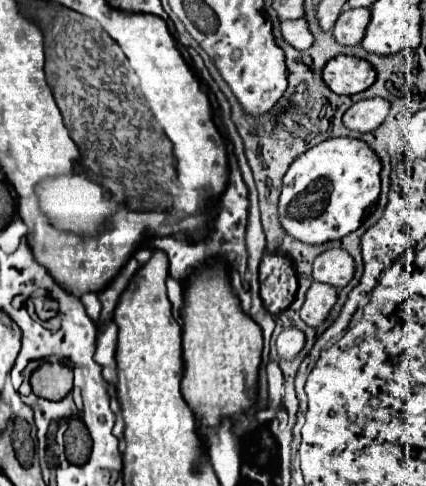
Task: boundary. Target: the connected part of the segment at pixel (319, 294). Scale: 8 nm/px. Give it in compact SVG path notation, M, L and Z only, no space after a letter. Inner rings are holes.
M313 282L311 288L307 290L307 298L301 308L301 320L307 326L317 328L327 318L335 302L337 302L337 290L333 286Z

